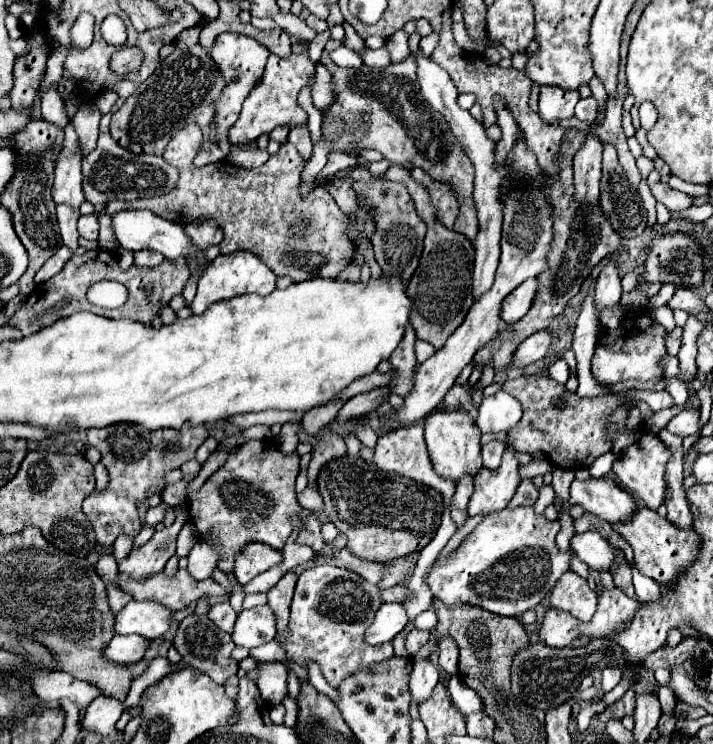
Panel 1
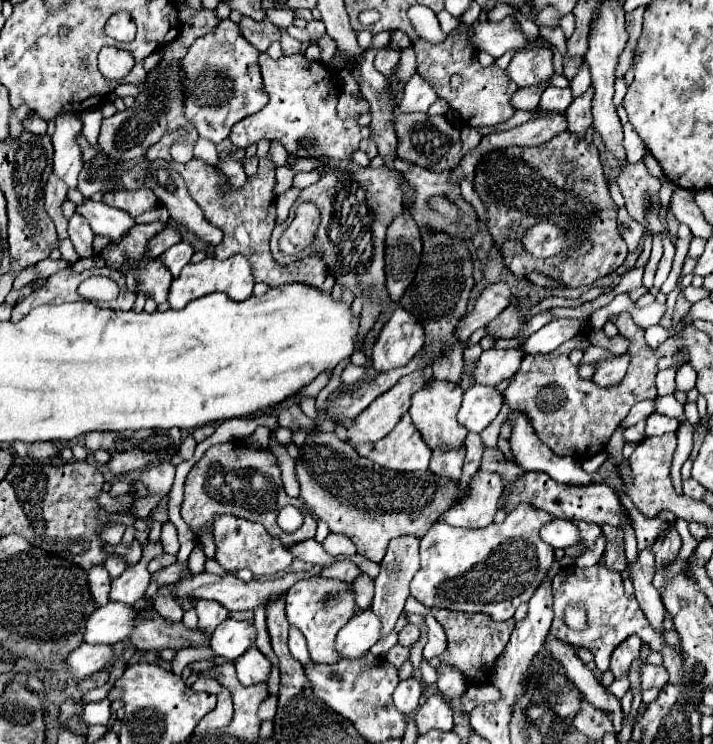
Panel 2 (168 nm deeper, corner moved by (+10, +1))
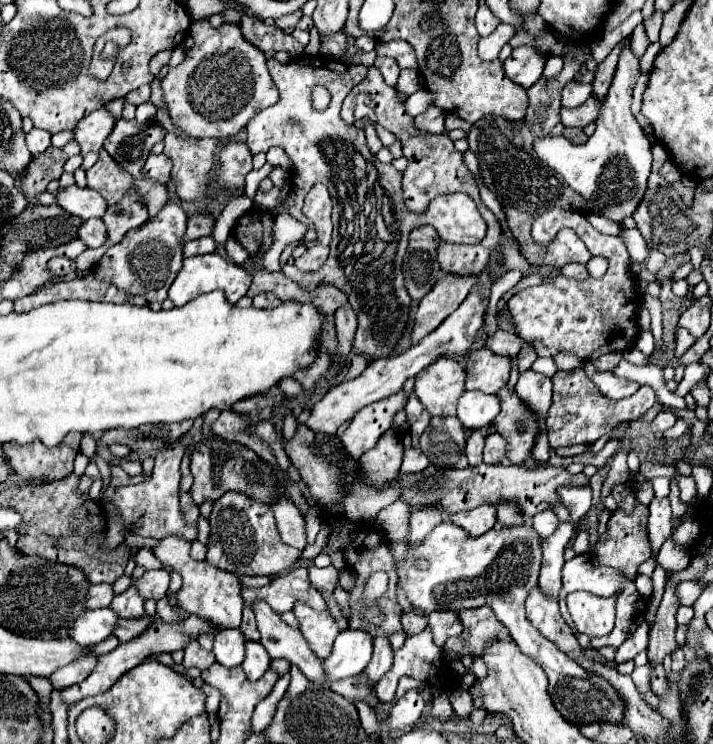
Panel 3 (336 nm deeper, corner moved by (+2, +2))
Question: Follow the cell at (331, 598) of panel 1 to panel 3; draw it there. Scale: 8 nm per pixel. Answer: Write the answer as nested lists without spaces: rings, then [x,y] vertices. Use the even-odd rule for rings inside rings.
[[[296,604],[292,610],[300,622],[300,632],[304,634],[306,642],[310,644],[312,652],[324,660],[330,654],[334,638],[338,636],[340,628],[334,616],[326,612],[318,612],[306,604]]]

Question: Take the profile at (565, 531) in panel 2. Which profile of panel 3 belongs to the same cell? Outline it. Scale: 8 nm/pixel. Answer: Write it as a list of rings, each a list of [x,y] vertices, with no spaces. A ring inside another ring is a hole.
[[[546,510],[546,512],[536,514],[534,520],[532,520],[532,524],[534,524],[536,532],[540,534],[540,538],[546,538],[546,536],[552,536],[556,532],[560,520],[558,520],[558,516],[552,510]]]

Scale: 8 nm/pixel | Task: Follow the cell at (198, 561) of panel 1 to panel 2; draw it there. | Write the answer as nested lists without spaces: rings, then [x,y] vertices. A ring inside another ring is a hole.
[[[174,563],[174,565],[170,565],[170,567],[164,567],[164,569],[156,571],[156,573],[152,573],[152,579],[150,579],[150,581],[156,583],[158,587],[162,587],[162,585],[170,585],[170,583],[178,581],[182,569],[186,569],[186,563],[182,563],[182,565]]]

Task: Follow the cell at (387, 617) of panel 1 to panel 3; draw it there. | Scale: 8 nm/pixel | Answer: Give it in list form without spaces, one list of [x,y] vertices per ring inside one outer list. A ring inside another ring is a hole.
[[[344,630],[334,642],[332,654],[324,660],[330,680],[340,680],[360,674],[370,662],[374,638],[366,630]]]

